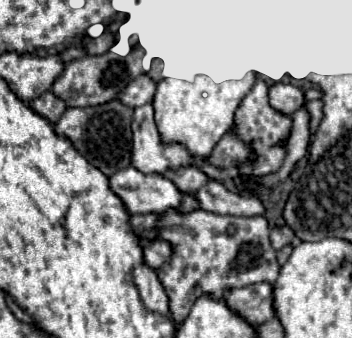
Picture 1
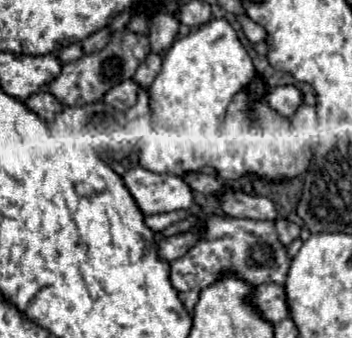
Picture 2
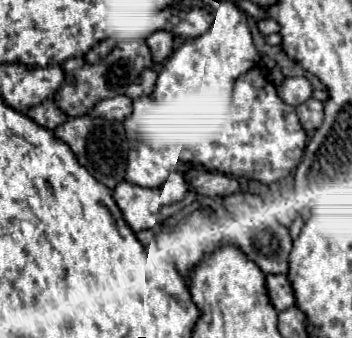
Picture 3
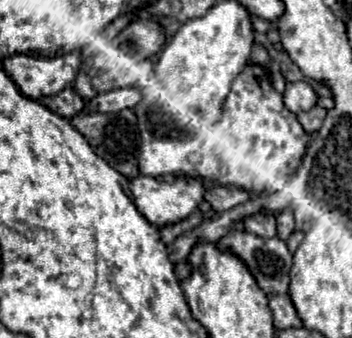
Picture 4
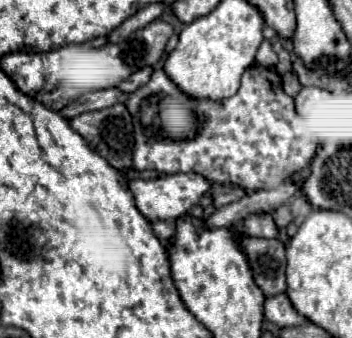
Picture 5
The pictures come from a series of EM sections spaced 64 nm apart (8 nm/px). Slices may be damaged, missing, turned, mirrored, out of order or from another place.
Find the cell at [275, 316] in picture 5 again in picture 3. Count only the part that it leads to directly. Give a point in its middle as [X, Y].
[281, 292]

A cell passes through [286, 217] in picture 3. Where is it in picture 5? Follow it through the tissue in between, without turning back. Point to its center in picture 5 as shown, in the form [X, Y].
[282, 216]

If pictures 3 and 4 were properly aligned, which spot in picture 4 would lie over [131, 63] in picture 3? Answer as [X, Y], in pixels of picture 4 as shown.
[132, 48]

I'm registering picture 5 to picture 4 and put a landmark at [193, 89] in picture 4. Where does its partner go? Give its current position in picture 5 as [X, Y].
[199, 92]

